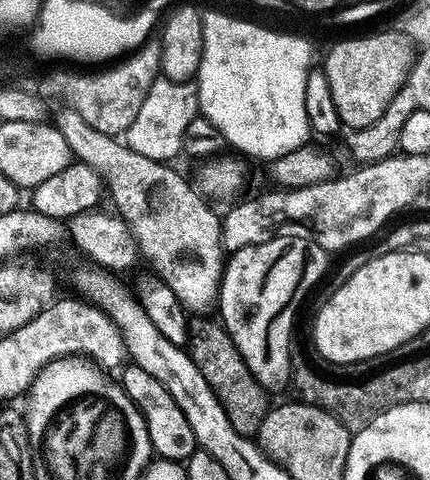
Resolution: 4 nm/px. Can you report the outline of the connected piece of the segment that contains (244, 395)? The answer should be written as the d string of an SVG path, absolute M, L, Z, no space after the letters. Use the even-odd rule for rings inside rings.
M194 316L189 319L189 356L196 364L196 368L200 368L204 380L208 380L208 388L212 388L212 392L226 409L228 420L232 420L232 428L247 436L257 435L268 409L268 391L265 386L258 383L221 321L214 319L213 322L210 318L202 317L206 316Z

